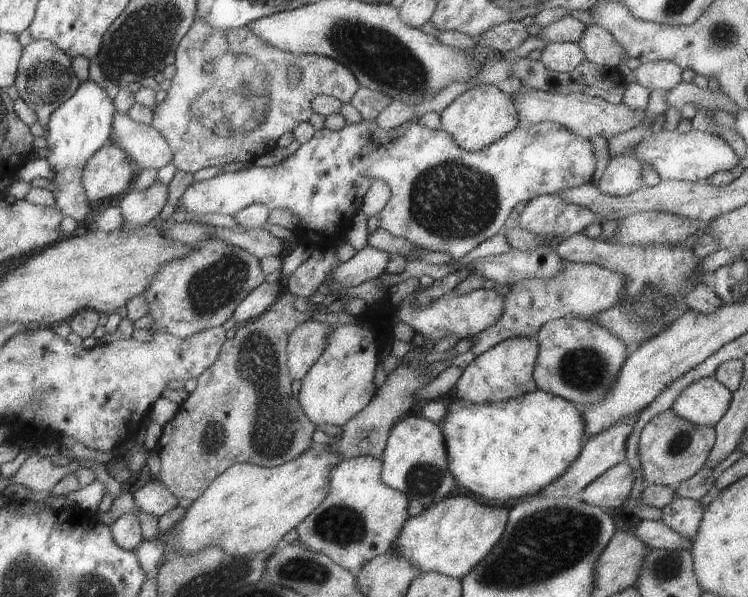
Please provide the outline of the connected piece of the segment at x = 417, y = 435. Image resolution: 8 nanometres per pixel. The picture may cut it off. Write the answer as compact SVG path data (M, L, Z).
M410 414L393 425L387 438L381 460L380 478L382 482L403 492L409 502L416 501L427 507L452 492L457 486L451 470L448 470L448 459L445 435L439 424L426 419L422 414Z

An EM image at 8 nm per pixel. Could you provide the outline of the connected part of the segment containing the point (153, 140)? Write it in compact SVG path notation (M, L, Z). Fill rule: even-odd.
M114 113L110 142L122 147L130 156L136 176L144 168L159 170L172 161L170 145L160 131L132 120L128 113Z

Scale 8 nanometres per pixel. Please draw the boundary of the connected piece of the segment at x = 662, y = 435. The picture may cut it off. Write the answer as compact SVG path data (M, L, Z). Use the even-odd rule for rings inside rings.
M671 408L657 414L641 430L637 455L645 485L666 485L676 488L707 462L717 434L715 427L692 424Z

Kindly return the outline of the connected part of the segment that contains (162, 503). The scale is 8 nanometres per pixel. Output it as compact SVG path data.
M158 479L140 487L132 493L134 502L140 512L161 516L177 505L178 498Z

